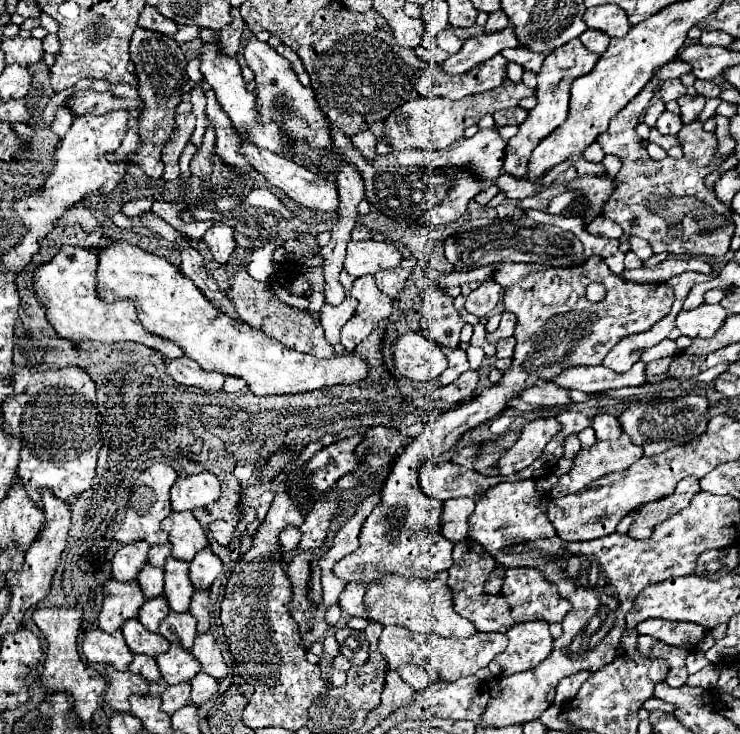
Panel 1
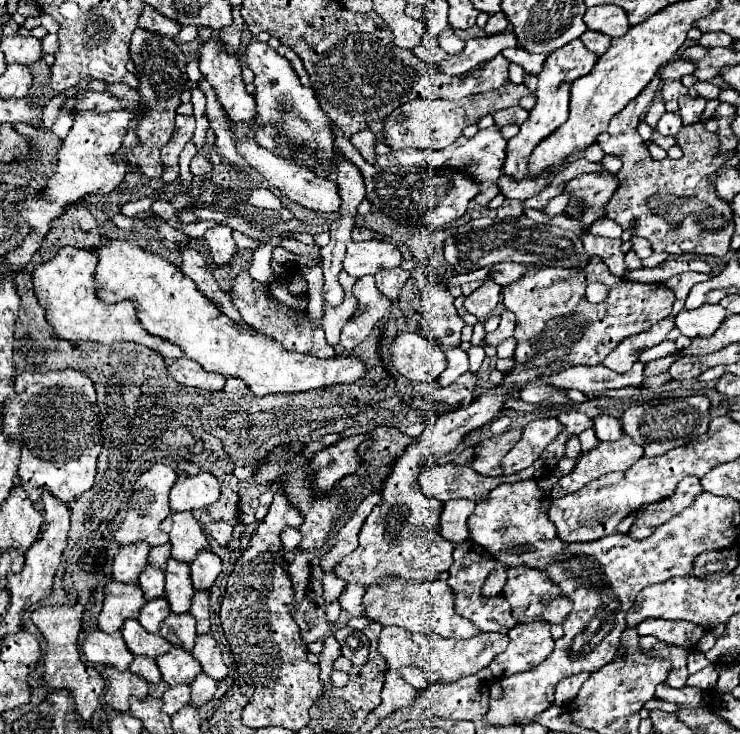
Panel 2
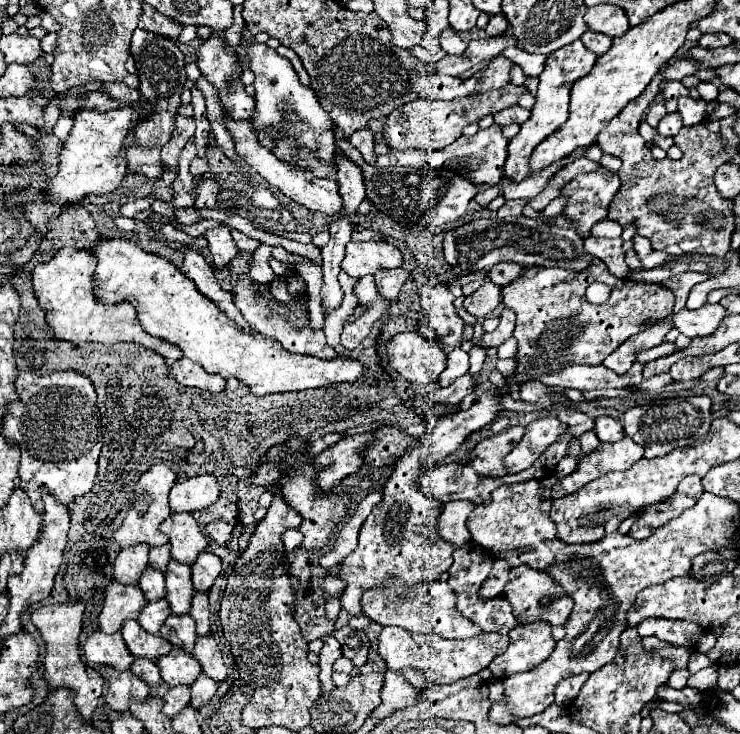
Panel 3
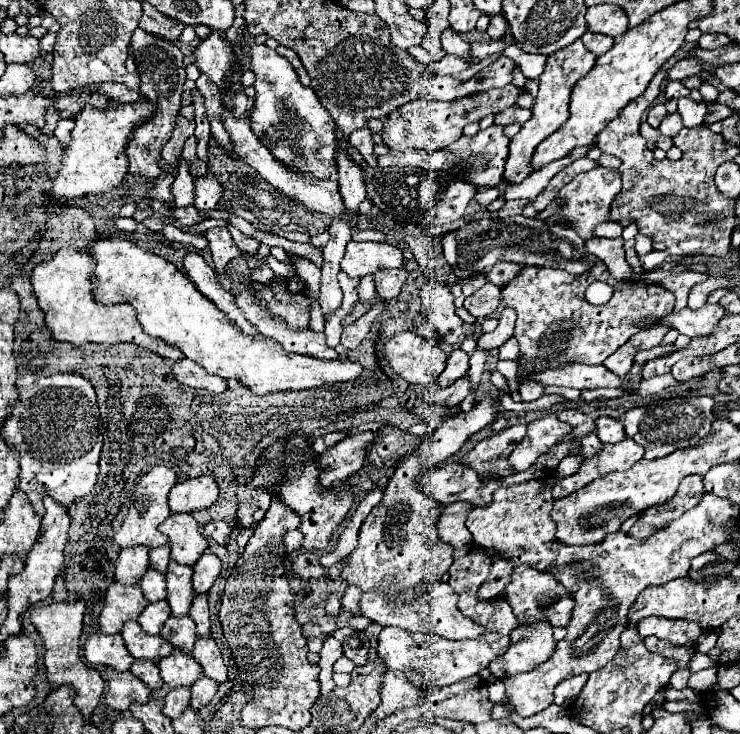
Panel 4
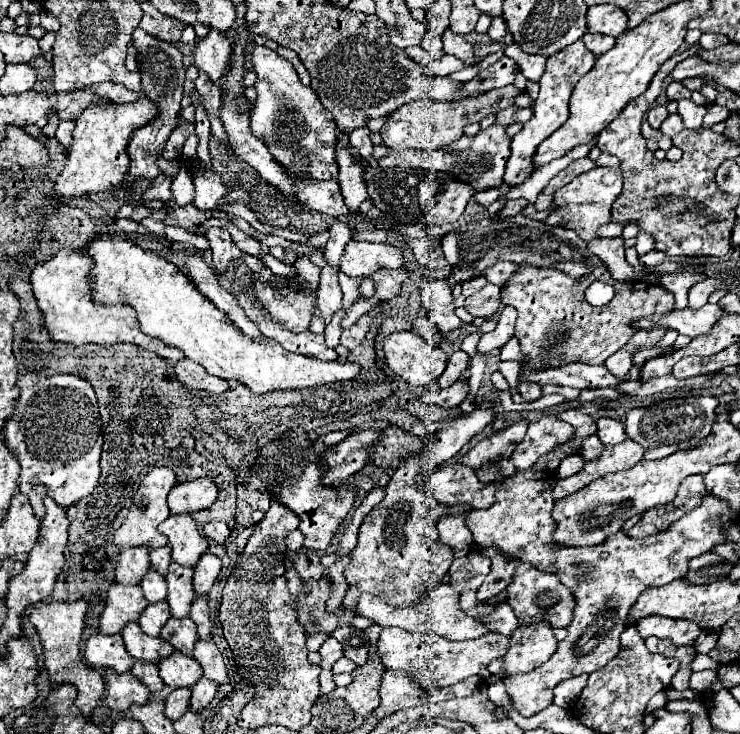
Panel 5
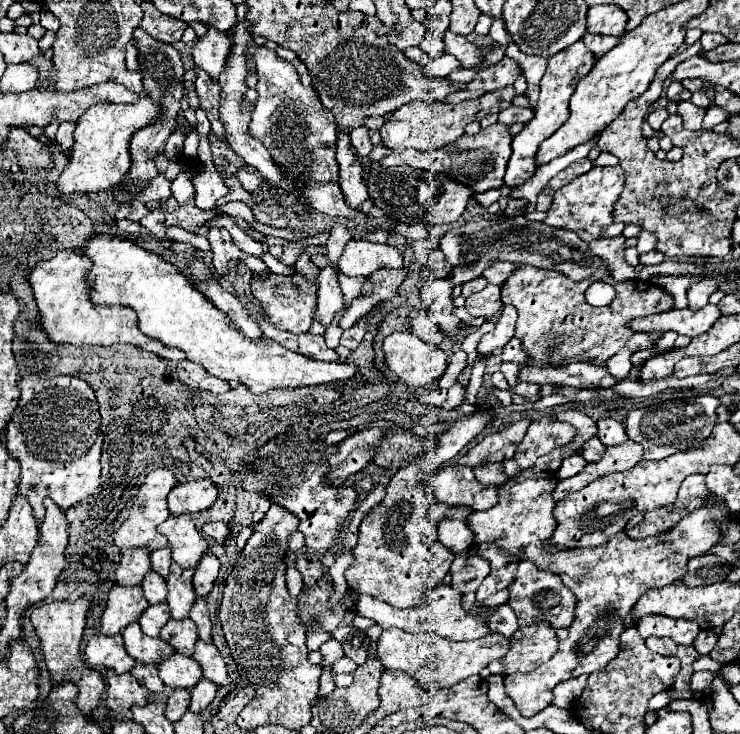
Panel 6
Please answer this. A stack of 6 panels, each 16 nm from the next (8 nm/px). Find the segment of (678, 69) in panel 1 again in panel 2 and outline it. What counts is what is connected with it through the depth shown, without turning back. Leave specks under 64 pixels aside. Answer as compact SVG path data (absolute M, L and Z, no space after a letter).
M676 60L668 66L664 66L660 70L660 76L662 76L662 80L668 80L668 78L670 80L680 80L686 74L694 74L694 70L696 70L696 66L690 60Z

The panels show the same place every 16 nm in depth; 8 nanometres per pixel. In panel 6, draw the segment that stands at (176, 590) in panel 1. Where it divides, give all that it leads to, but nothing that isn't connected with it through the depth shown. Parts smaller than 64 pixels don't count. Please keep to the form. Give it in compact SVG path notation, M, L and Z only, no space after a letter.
M176 562L170 566L170 574L166 578L168 584L168 604L172 608L172 618L184 620L190 614L190 608L196 600L196 592L192 586L192 570L180 568Z

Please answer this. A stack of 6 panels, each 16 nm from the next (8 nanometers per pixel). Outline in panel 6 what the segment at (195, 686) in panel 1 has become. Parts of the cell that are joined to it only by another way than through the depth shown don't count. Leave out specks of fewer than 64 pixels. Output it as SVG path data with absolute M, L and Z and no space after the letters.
M200 680L200 684L192 688L192 704L188 710L194 714L202 712L214 700L214 694L216 694L216 686L208 680Z

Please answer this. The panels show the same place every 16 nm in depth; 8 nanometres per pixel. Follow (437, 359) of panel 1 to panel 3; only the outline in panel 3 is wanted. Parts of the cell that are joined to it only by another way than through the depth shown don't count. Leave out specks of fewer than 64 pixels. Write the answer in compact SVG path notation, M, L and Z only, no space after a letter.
M416 332L396 334L386 342L386 354L390 366L412 384L430 384L446 368L444 350Z

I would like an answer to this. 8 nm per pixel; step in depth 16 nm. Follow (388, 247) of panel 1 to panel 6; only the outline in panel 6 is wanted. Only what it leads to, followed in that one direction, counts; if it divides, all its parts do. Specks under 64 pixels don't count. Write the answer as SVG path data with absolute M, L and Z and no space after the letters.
M348 240L338 260L338 268L346 276L370 276L380 268L402 268L402 254L388 244Z

